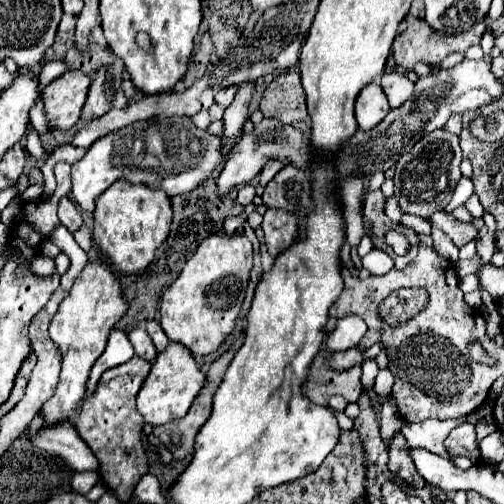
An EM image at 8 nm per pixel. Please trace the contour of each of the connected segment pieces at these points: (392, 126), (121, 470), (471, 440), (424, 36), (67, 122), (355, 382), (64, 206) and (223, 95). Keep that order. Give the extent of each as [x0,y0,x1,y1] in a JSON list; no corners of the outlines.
[[335,60,503,176],[75,356,151,502],[445,422,481,464],[393,16,487,70],[41,70,91,130],[303,350,361,406],[59,200,83,232],[215,86,239,108]]

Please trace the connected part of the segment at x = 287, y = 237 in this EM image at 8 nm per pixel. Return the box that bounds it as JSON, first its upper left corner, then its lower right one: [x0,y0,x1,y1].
[261,208,301,258]

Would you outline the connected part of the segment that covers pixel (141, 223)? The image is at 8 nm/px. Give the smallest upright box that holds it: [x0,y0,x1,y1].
[93,180,171,276]

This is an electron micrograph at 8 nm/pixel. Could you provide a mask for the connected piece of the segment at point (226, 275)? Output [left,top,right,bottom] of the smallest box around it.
[161,234,253,356]

